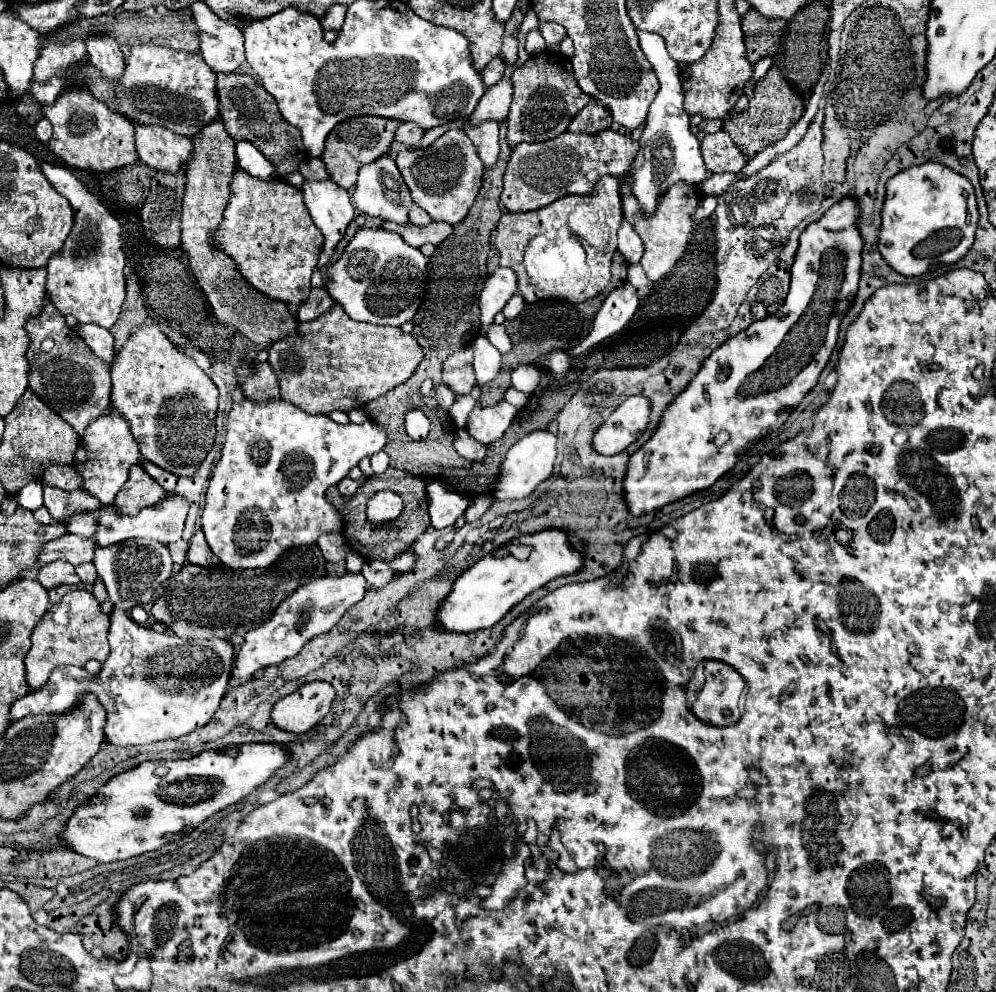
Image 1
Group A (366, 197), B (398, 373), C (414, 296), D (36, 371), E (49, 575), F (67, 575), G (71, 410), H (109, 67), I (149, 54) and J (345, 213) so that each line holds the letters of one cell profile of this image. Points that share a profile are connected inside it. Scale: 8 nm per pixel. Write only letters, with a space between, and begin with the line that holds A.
A
B
C
D G
E F
H
I
J

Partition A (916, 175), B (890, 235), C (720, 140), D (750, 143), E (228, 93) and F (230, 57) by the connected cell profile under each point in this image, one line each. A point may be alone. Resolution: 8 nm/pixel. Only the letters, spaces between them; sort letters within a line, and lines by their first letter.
A B
C
D
E
F

